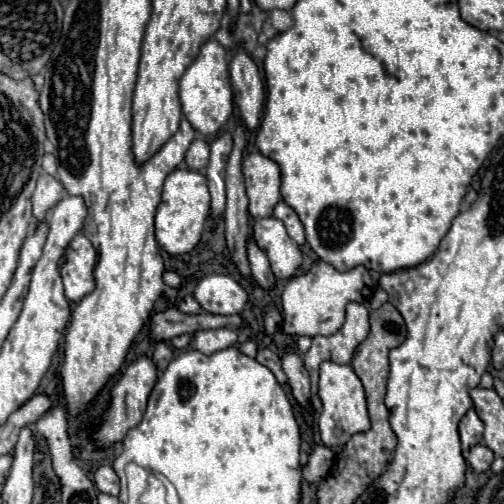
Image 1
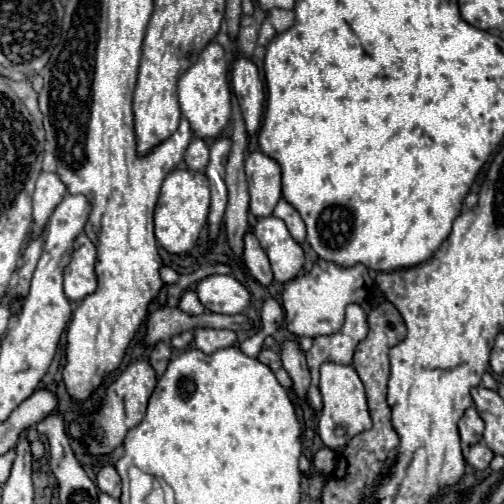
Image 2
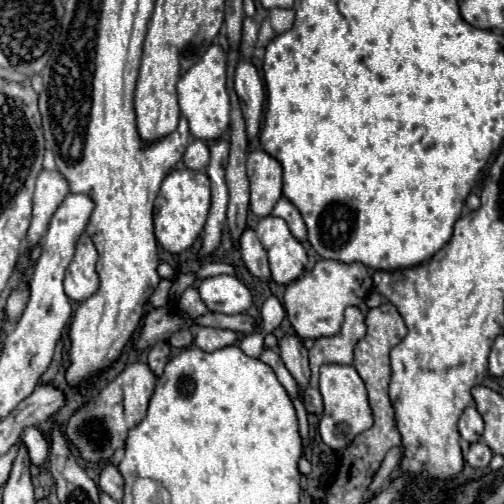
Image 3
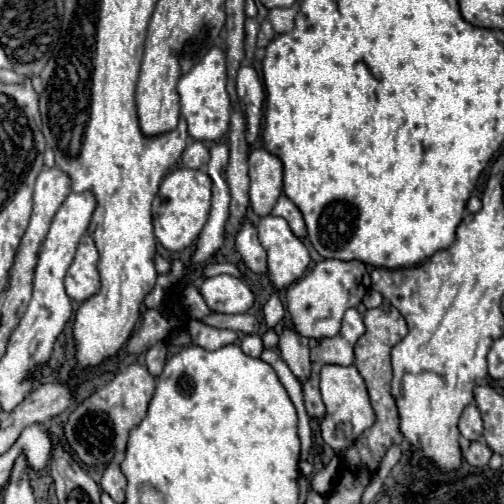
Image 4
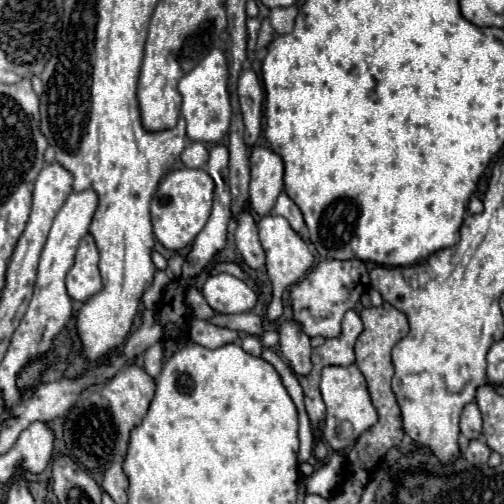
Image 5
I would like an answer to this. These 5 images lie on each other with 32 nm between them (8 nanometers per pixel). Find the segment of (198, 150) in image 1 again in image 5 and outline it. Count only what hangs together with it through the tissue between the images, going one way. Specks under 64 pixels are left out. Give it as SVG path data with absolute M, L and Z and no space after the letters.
M188 142L180 160L186 168L204 168L208 162L208 150L202 142Z

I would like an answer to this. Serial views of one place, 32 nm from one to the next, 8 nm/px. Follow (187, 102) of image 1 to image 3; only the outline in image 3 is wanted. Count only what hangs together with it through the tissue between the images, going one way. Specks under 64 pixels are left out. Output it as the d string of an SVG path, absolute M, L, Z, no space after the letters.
M212 44L204 56L184 74L178 82L180 112L190 124L190 132L200 140L216 140L228 128L230 122L230 96L226 88L226 52Z

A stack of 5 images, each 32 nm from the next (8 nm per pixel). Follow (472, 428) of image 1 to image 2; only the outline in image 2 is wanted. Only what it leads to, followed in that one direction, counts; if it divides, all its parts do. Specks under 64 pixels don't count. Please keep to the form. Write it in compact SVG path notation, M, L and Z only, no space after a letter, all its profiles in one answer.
M468 408L462 416L462 420L458 422L458 430L460 438L462 438L462 444L472 446L472 444L478 444L482 440L484 422L474 408Z

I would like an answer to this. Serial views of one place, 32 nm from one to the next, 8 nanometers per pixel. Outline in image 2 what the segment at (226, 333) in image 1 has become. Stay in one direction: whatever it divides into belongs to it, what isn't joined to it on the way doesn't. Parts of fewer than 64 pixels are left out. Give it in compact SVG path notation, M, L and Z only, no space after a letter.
M198 328L194 330L194 348L204 354L212 354L222 348L230 348L236 344L236 332L232 330L214 330L214 328Z

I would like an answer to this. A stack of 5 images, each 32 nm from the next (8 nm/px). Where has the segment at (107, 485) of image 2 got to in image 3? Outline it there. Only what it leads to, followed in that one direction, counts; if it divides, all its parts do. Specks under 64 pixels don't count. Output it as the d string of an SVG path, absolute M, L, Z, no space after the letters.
M114 464L106 466L102 472L100 472L100 480L98 480L98 486L102 492L110 494L114 500L122 500L122 488L124 488L124 480L118 472L118 468Z

